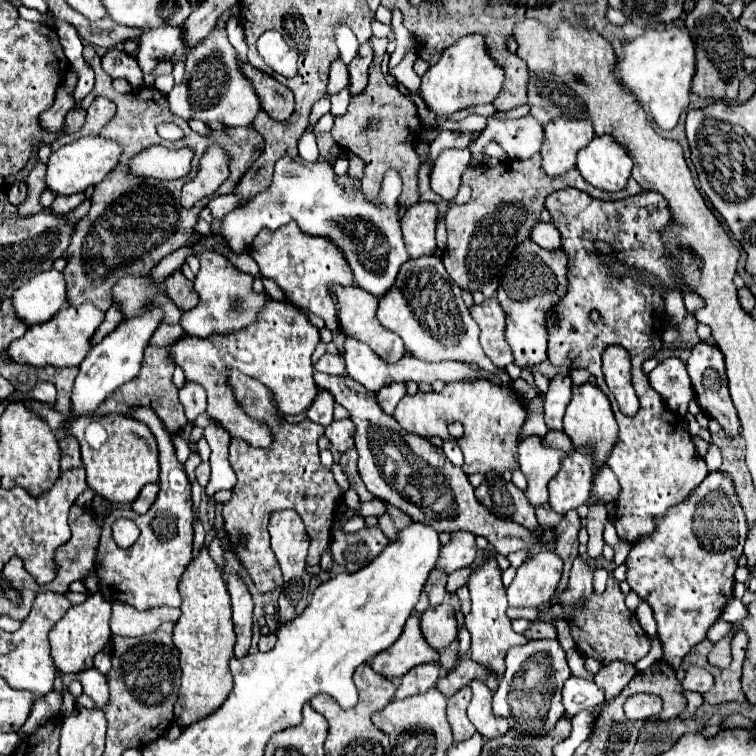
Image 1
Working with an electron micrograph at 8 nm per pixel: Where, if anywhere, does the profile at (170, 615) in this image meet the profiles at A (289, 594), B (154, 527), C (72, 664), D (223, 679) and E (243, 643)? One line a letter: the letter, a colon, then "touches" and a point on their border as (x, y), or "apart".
A: apart
B: touches (145, 608)
C: touches (109, 619)
D: touches (178, 616)
E: apart

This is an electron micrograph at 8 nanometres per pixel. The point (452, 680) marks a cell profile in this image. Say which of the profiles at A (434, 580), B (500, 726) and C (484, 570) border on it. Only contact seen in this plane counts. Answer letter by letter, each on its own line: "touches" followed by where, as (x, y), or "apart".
A: apart
B: touches (484, 683)
C: touches (483, 665)

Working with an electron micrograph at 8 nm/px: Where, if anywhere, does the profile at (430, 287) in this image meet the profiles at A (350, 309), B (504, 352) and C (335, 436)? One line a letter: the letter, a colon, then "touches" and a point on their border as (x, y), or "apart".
A: touches (388, 328)
B: touches (480, 342)
C: apart

